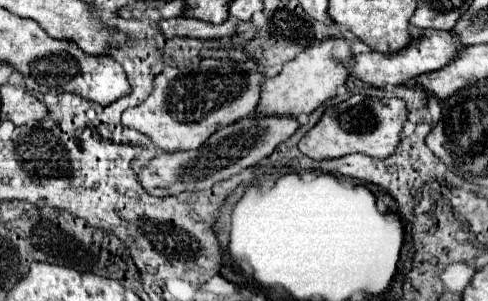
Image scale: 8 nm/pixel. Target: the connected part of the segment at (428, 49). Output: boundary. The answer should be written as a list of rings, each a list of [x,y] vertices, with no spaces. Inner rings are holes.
[[[410,27],[410,37],[412,41],[390,55],[382,55],[382,53],[360,53],[354,55],[350,59],[350,63],[346,65],[346,69],[350,71],[352,77],[370,83],[372,87],[384,89],[384,87],[396,87],[408,79],[416,79],[422,73],[430,73],[430,71],[438,71],[444,65],[448,65],[452,61],[452,57],[462,49],[462,45],[458,43],[458,37],[452,35],[450,31],[434,31],[434,29],[418,29],[418,27]]]

